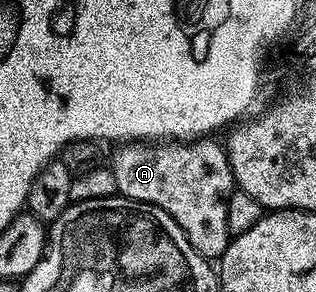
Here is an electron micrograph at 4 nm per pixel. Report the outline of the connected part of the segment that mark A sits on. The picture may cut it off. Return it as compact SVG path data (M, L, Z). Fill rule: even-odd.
M212 137L193 139L191 141L137 141L115 148L116 156L110 162L110 170L114 173L119 194L126 199L142 201L146 205L154 205L170 217L186 233L190 245L194 245L202 258L209 261L219 260L228 247L230 236L226 225L226 207L234 190L232 166L228 160L228 152L223 142L215 143Z

